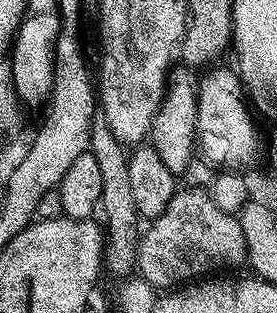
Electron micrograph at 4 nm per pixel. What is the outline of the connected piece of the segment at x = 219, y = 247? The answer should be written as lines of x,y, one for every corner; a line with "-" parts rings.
191,187
188,191
176,190
173,201
169,201
169,209
165,209
161,217
150,220
148,227
151,228
144,235
142,232
137,243
137,271
154,289
178,289
200,277
227,273
230,267
244,266
248,262
245,233
242,232
238,218
228,208
218,207
214,198
208,192
206,195
199,187

